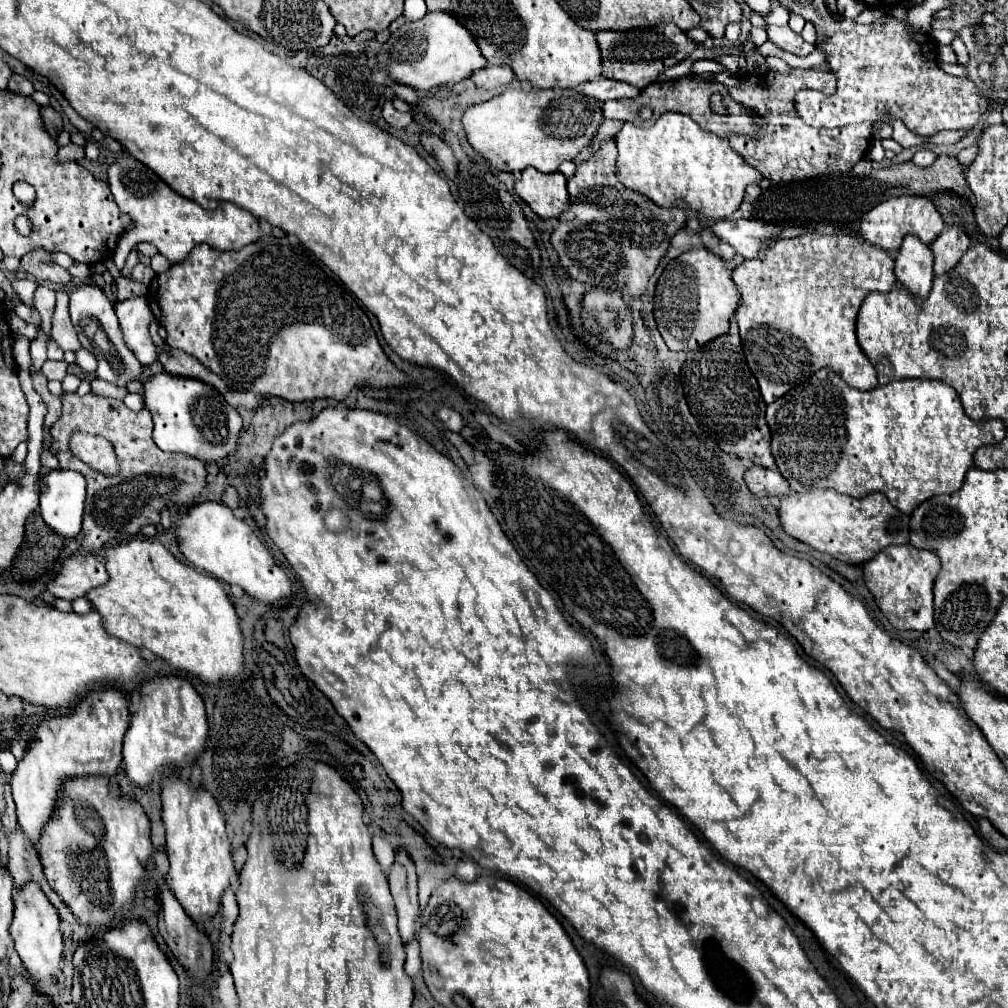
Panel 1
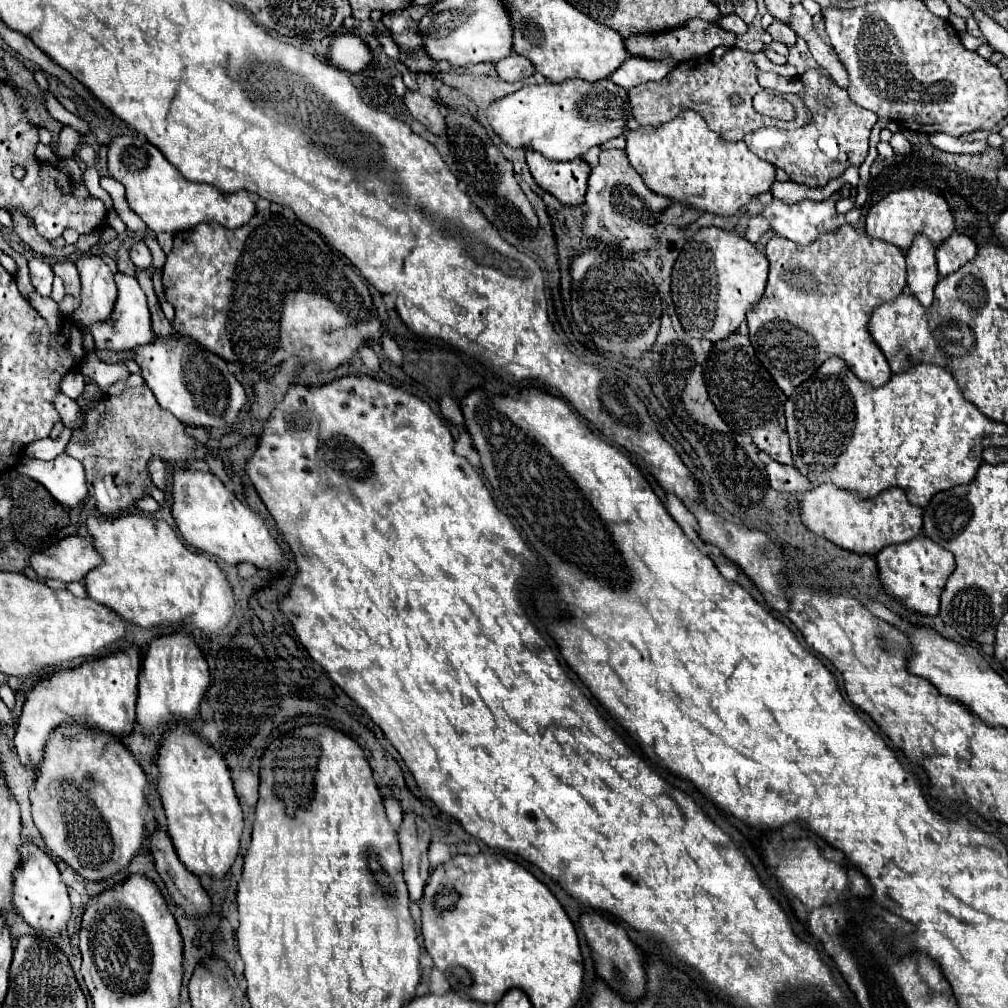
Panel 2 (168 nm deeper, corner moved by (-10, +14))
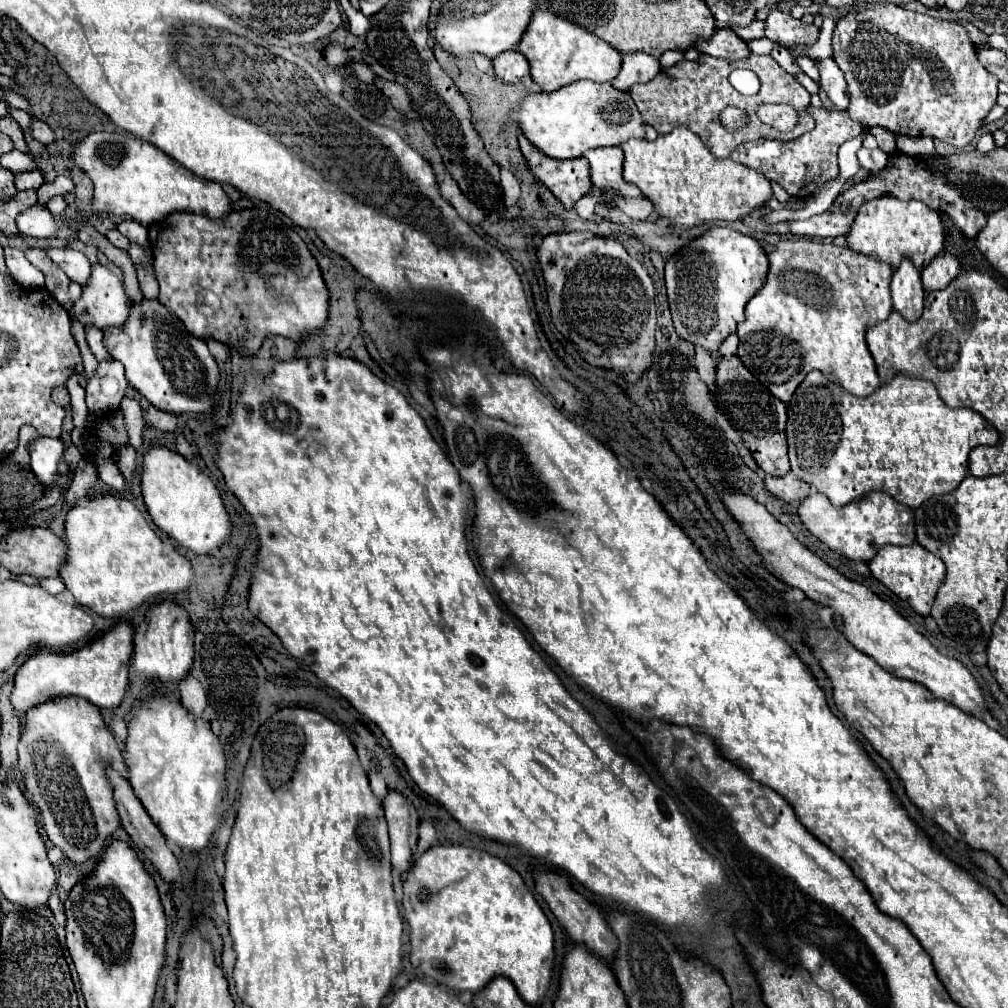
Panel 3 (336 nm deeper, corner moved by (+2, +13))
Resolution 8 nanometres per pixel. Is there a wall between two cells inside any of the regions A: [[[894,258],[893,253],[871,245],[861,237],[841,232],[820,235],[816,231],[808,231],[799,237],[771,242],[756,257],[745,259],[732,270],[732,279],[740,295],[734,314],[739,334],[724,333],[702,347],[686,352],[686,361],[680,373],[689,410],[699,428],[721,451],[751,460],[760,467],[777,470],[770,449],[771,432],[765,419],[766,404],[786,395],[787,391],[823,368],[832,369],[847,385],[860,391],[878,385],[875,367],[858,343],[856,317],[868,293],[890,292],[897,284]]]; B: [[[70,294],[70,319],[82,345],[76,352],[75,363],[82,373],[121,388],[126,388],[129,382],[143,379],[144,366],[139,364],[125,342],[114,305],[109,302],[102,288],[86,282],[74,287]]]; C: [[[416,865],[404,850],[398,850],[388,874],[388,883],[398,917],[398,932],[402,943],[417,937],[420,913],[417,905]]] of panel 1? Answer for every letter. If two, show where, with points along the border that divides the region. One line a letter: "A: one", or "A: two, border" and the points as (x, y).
A: two, border (739, 335), (746, 365), (751, 371), (758, 385), (760, 395), (766, 403)
B: two, border (82, 348), (89, 351), (96, 359), (97, 365), (92, 374), (93, 376)
C: one

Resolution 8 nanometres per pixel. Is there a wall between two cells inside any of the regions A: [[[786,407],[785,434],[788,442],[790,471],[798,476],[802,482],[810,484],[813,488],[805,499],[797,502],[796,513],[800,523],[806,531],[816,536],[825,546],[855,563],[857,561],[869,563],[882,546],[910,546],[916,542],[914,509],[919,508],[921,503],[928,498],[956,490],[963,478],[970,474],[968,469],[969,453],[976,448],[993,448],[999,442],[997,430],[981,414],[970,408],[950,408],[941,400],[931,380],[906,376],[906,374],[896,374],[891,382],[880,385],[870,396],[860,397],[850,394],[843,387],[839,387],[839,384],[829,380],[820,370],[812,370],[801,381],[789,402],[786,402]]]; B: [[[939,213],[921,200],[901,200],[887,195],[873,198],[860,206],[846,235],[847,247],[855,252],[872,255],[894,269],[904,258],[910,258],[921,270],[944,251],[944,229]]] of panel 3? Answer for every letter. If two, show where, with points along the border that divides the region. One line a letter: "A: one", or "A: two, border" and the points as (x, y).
A: two, border (813, 490), (820, 491), (835, 506), (842, 506), (870, 491), (883, 491), (913, 509)
B: one

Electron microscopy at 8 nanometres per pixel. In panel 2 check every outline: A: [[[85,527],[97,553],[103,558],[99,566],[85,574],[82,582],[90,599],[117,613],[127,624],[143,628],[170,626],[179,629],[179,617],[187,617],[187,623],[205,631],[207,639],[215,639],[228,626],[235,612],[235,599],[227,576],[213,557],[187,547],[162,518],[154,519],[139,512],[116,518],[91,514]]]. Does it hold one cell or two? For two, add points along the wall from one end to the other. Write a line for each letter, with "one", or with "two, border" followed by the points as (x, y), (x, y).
A: one

